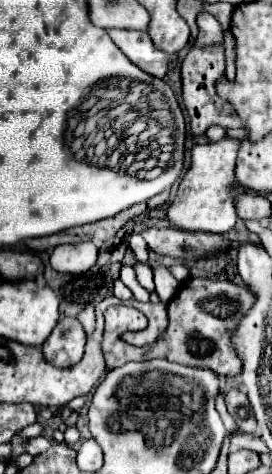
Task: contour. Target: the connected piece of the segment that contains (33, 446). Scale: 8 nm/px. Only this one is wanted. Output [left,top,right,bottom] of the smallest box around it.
[26,437,52,455]

